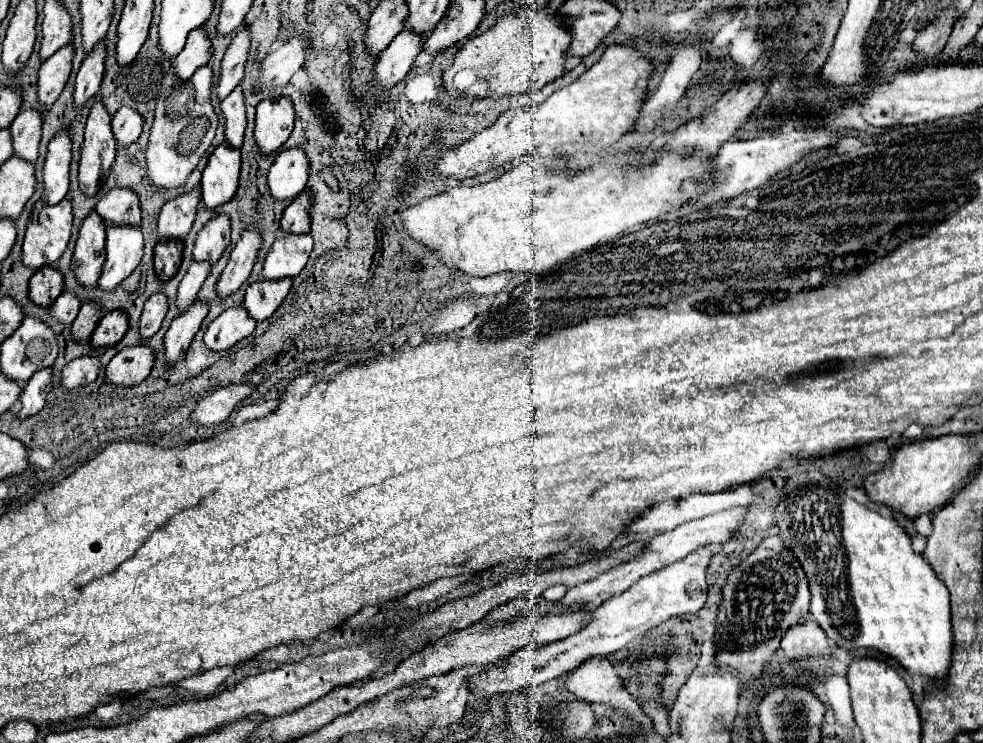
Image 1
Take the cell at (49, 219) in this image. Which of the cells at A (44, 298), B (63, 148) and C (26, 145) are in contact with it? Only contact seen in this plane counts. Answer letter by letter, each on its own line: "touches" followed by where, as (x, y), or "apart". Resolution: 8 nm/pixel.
A: touches (45, 266)
B: touches (52, 204)
C: apart

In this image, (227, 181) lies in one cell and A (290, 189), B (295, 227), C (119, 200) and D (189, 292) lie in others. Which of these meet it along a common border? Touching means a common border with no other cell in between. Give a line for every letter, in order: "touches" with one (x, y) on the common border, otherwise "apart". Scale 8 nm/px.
A: apart
B: apart
C: apart
D: apart

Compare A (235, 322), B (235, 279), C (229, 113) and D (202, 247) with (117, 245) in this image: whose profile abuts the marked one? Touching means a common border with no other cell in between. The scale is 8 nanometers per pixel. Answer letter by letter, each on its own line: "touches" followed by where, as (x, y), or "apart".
A: apart
B: apart
C: apart
D: apart

